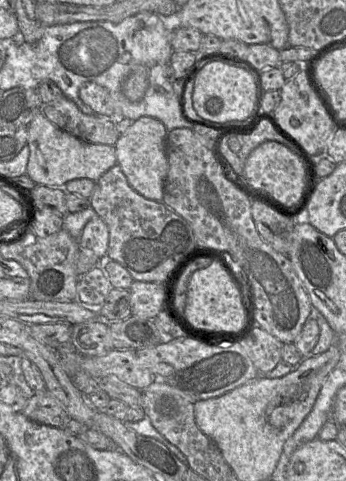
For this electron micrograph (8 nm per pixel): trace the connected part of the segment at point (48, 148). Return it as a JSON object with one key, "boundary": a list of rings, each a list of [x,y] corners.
{"boundary":[[[42,110],[27,127],[30,155],[26,174],[36,184],[64,187],[67,182],[76,178],[97,181],[117,164],[115,145],[83,141],[54,125]]]}

